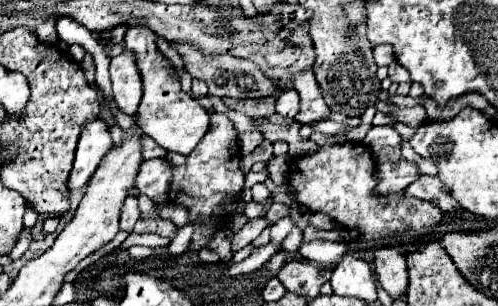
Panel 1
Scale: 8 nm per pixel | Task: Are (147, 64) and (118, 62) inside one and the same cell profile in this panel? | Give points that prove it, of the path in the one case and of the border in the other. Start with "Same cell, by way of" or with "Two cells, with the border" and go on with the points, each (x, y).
Two cells, with the border (125, 51), (131, 52), (131, 55), (134, 55), (136, 57), (137, 71), (140, 73), (143, 84), (143, 96), (139, 105), (138, 113), (135, 117)

